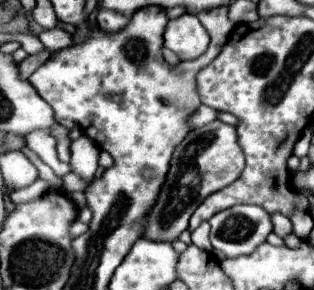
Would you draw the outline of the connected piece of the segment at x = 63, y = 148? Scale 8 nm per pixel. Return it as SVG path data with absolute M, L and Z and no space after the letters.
M56 126L56 132L58 132L58 136L62 138L60 144L58 144L58 156L60 156L62 162L70 162L70 142L68 142L68 132L66 132L66 128L62 128L62 126Z

